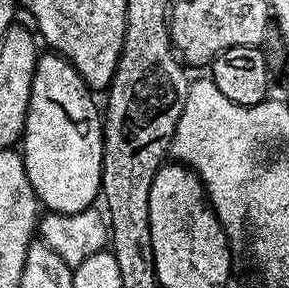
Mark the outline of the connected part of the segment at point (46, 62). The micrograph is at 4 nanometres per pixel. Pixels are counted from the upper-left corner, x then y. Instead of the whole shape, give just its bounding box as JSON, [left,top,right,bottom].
[22,50,104,214]

